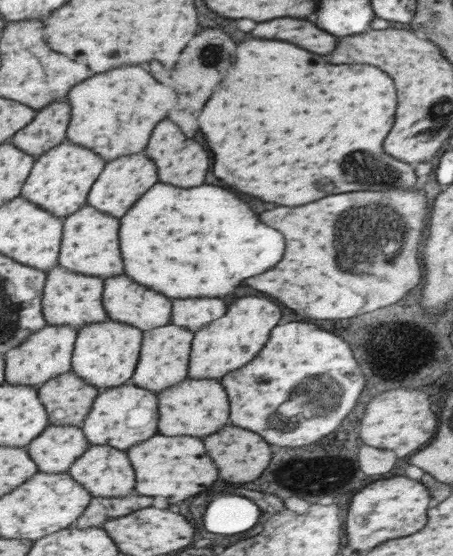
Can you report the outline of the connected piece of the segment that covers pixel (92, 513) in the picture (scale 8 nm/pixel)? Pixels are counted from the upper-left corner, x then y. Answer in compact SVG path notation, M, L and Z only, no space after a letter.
M134 492L131 496L116 498L92 497L86 510L79 516L76 525L81 528L100 528L111 518L126 516L135 510L142 510L154 504L154 498Z

